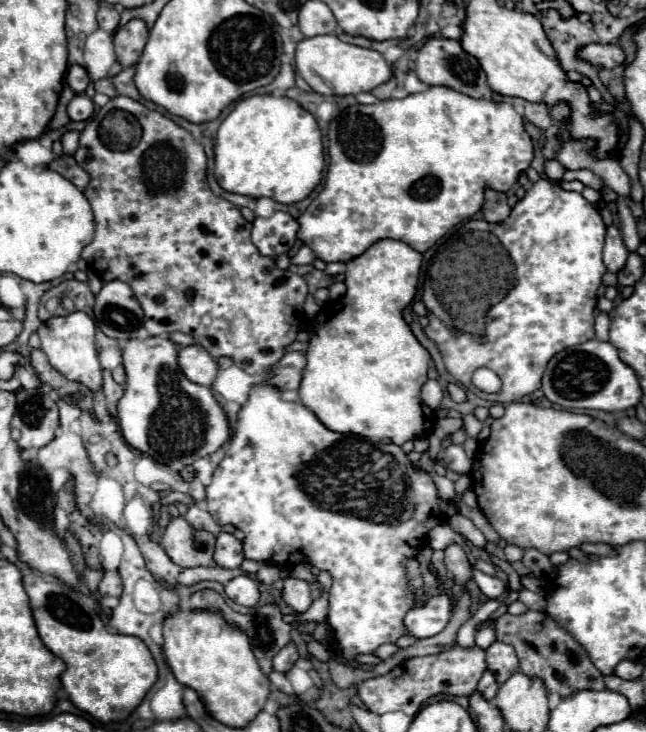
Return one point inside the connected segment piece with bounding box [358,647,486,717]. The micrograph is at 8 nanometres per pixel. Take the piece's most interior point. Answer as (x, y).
(455, 672)

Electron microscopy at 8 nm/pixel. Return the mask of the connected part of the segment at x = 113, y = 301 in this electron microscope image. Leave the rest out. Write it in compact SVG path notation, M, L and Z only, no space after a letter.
M122 281L104 283L96 295L94 315L100 331L120 341L138 337L138 329L142 327L144 319L134 291L130 291L130 287Z

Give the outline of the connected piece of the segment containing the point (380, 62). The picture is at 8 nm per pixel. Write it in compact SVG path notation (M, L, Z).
M336 35L310 37L296 45L296 69L300 77L320 95L358 95L386 83L394 75L394 67L374 49L362 49L342 43Z

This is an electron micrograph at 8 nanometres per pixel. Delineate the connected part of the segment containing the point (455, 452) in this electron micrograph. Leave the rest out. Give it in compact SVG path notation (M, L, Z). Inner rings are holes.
M450 443L450 445L444 449L444 457L442 457L442 461L444 461L446 469L456 471L456 473L460 473L460 475L470 473L470 469L472 469L472 459L466 457L462 445L454 445L454 443Z

